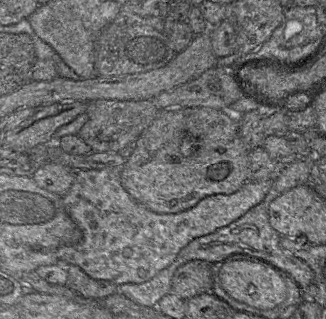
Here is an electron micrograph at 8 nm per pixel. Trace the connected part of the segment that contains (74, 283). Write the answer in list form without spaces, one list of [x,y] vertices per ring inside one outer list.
[[[65,266],[69,274],[68,286],[82,297],[91,300],[102,300],[116,292],[117,285],[107,280],[96,280],[88,276],[78,266]]]

